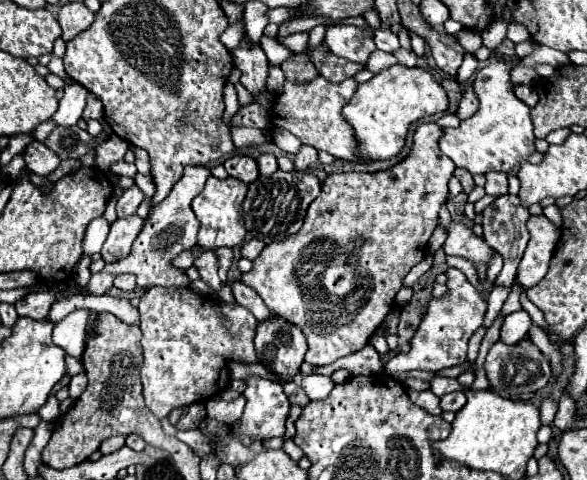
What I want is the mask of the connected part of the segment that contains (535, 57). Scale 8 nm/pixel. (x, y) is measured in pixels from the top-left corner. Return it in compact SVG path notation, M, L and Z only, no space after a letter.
M536 47L530 55L526 55L524 59L520 59L520 65L538 65L538 63L548 63L552 67L564 67L570 63L568 55L550 47Z

